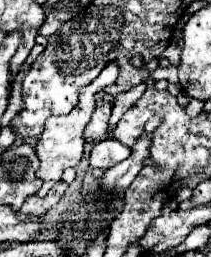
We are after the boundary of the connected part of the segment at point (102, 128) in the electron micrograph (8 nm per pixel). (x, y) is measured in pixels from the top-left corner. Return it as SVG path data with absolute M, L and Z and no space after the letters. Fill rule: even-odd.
M92 120L84 130L84 140L96 142L96 140L102 140L104 134L106 134L106 120Z

